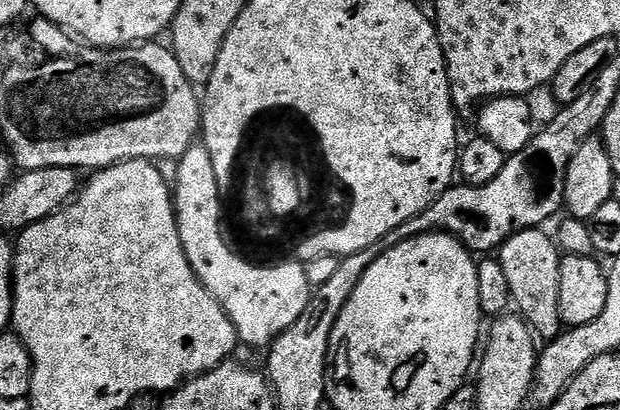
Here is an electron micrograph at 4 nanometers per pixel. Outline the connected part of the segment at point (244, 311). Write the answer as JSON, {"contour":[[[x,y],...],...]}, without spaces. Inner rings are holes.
{"contour":[[[193,145],[177,161],[179,167],[173,179],[173,198],[175,200],[175,220],[177,229],[181,233],[181,245],[185,249],[185,257],[189,257],[189,265],[193,273],[201,281],[201,285],[216,301],[223,306],[223,312],[231,318],[235,333],[240,344],[248,343],[251,347],[270,348],[275,339],[305,313],[311,303],[313,288],[305,277],[305,266],[301,263],[288,263],[286,271],[255,271],[243,263],[235,260],[235,255],[227,255],[227,250],[219,243],[217,223],[211,223],[211,166],[213,160],[209,158],[207,149],[200,145]]]}

